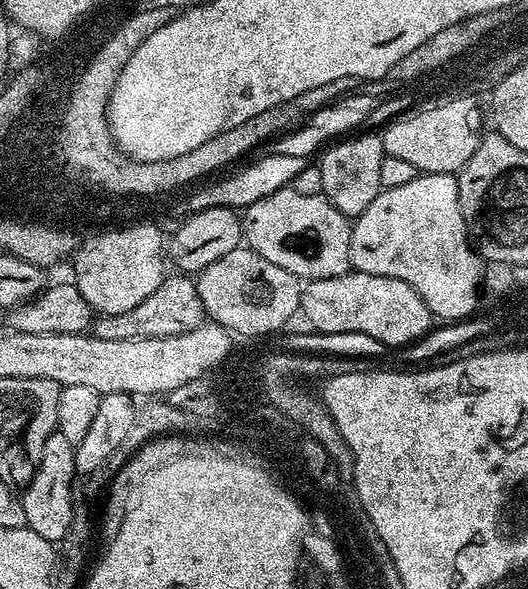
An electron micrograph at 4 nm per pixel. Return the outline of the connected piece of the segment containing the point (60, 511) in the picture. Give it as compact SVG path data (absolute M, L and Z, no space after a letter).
M56 430L45 442L45 450L41 454L39 469L34 478L21 492L26 527L52 542L62 541L72 530L71 483L77 479L75 446L73 442L69 442L69 438L65 438L65 434Z

